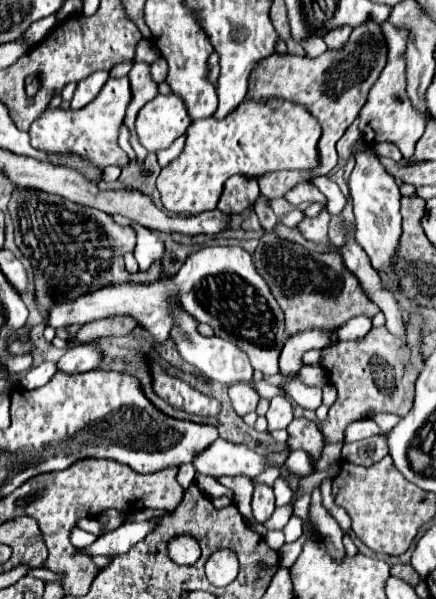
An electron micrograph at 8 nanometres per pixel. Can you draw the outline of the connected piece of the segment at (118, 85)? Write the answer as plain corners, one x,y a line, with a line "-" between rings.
109,79
101,93
85,105
79,111
65,111
65,109
47,109
29,129
31,145
35,149
47,151
47,153
79,153
87,159
91,159
97,167
107,167
107,165
119,165
125,167
129,157
127,153
117,145
117,135
119,135
119,125
123,123
127,105
131,101
131,87
129,79

